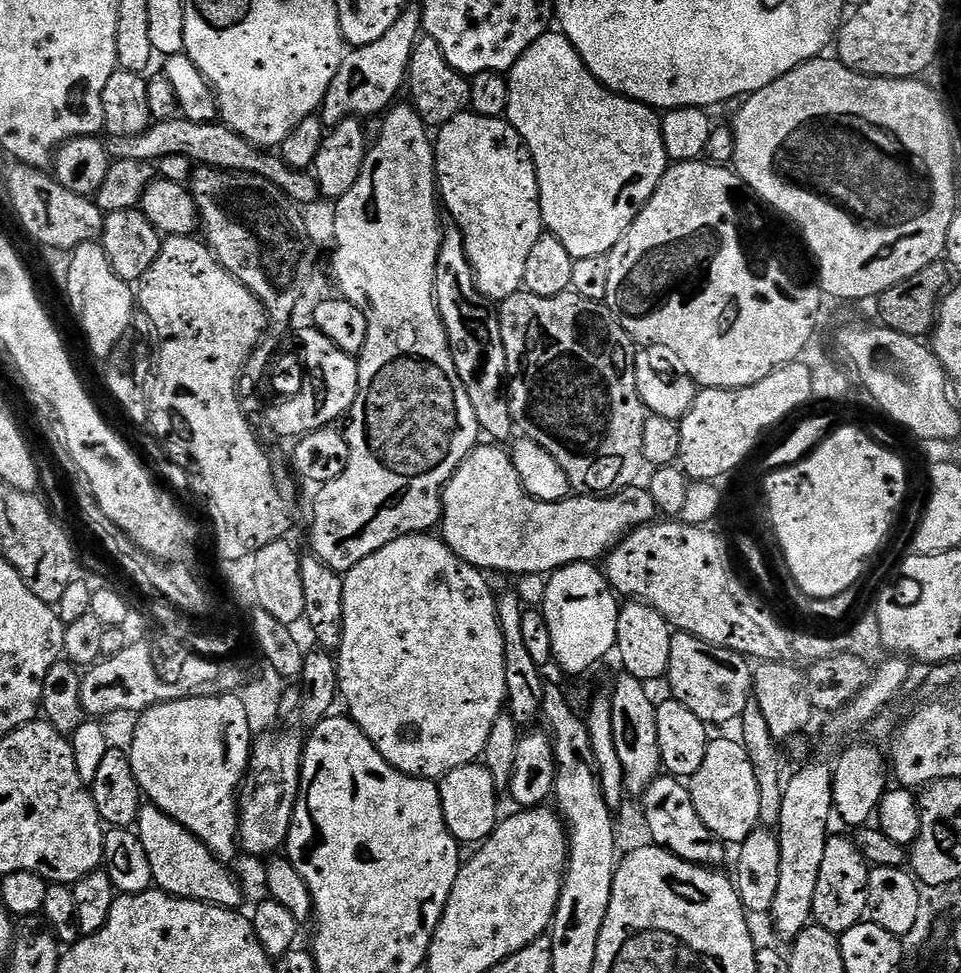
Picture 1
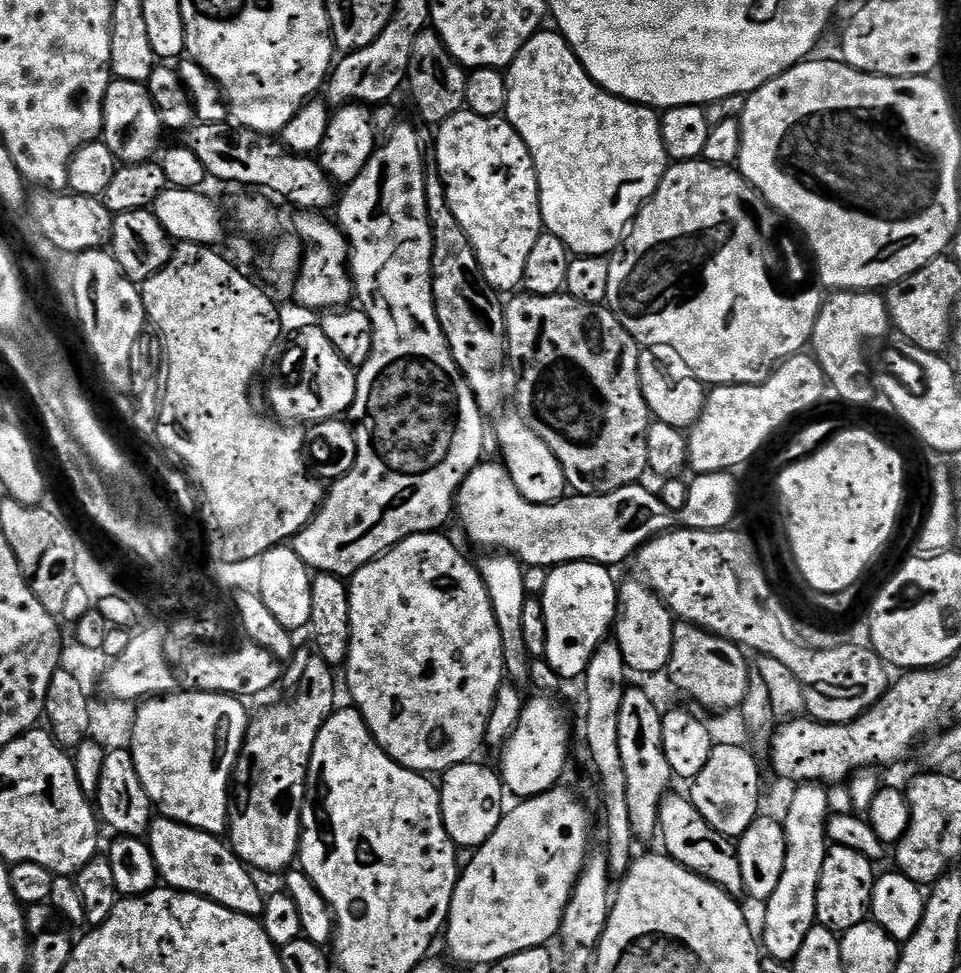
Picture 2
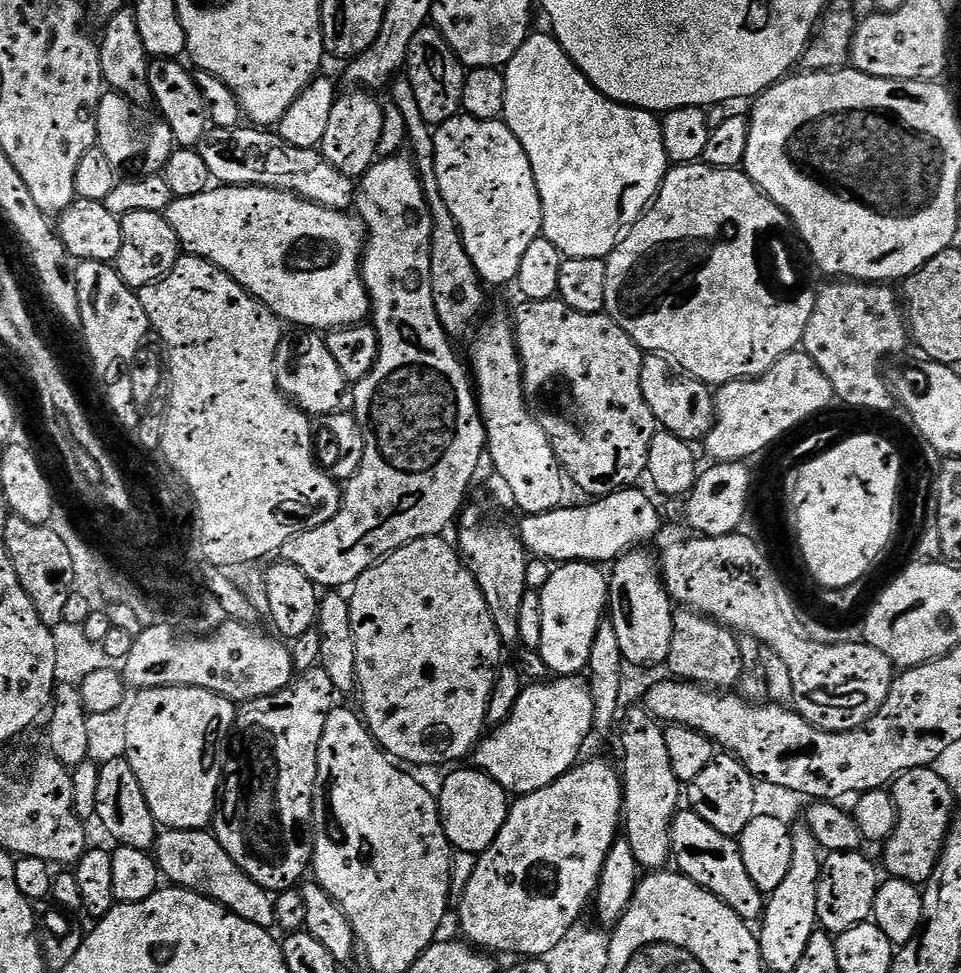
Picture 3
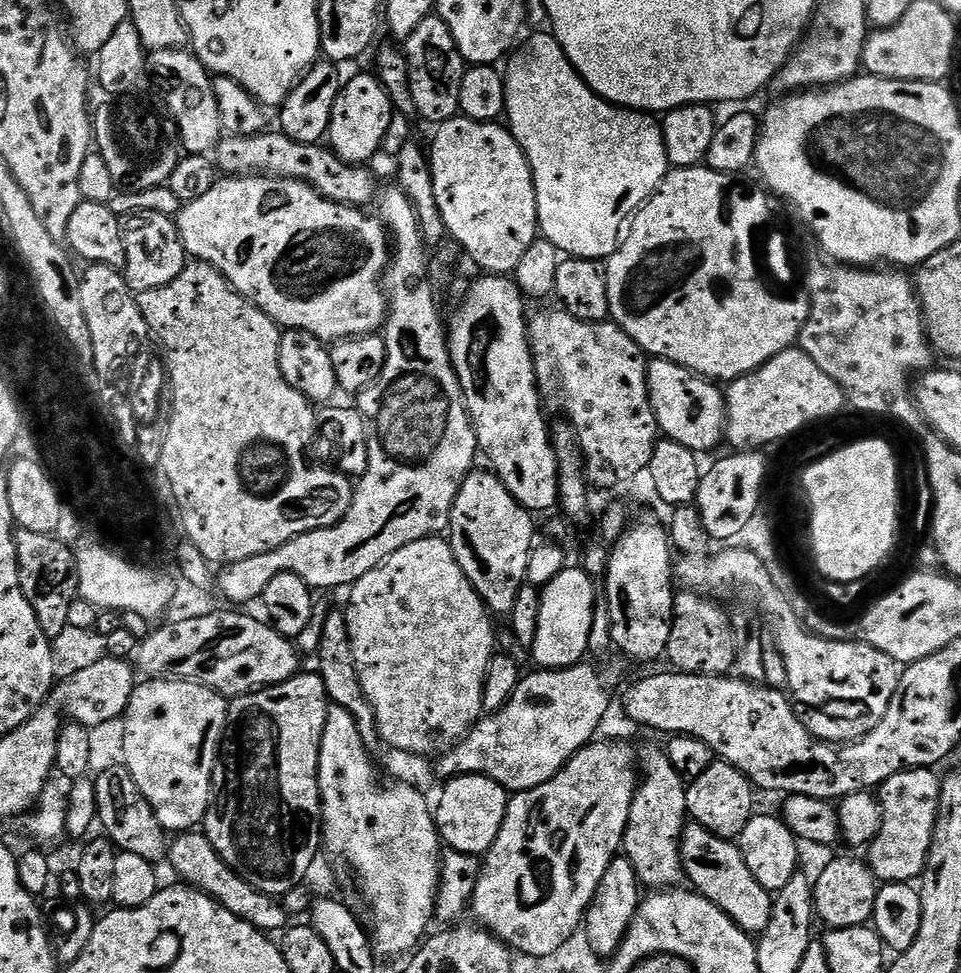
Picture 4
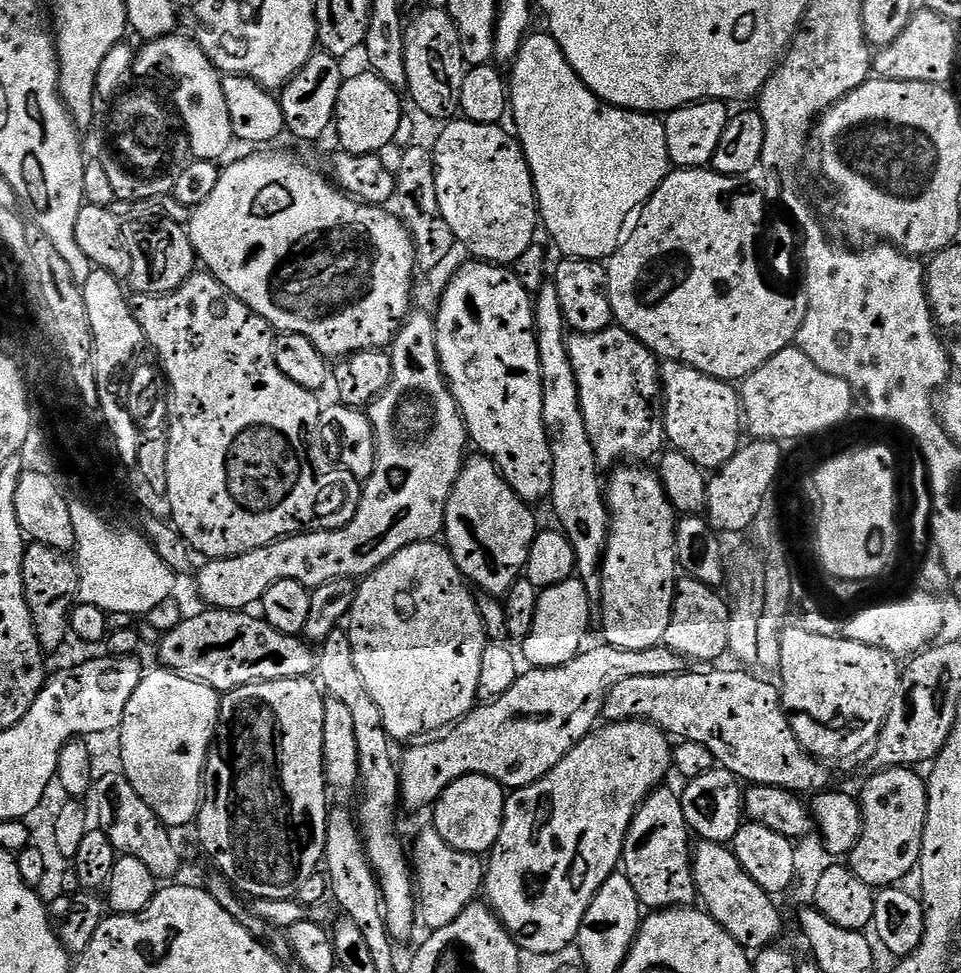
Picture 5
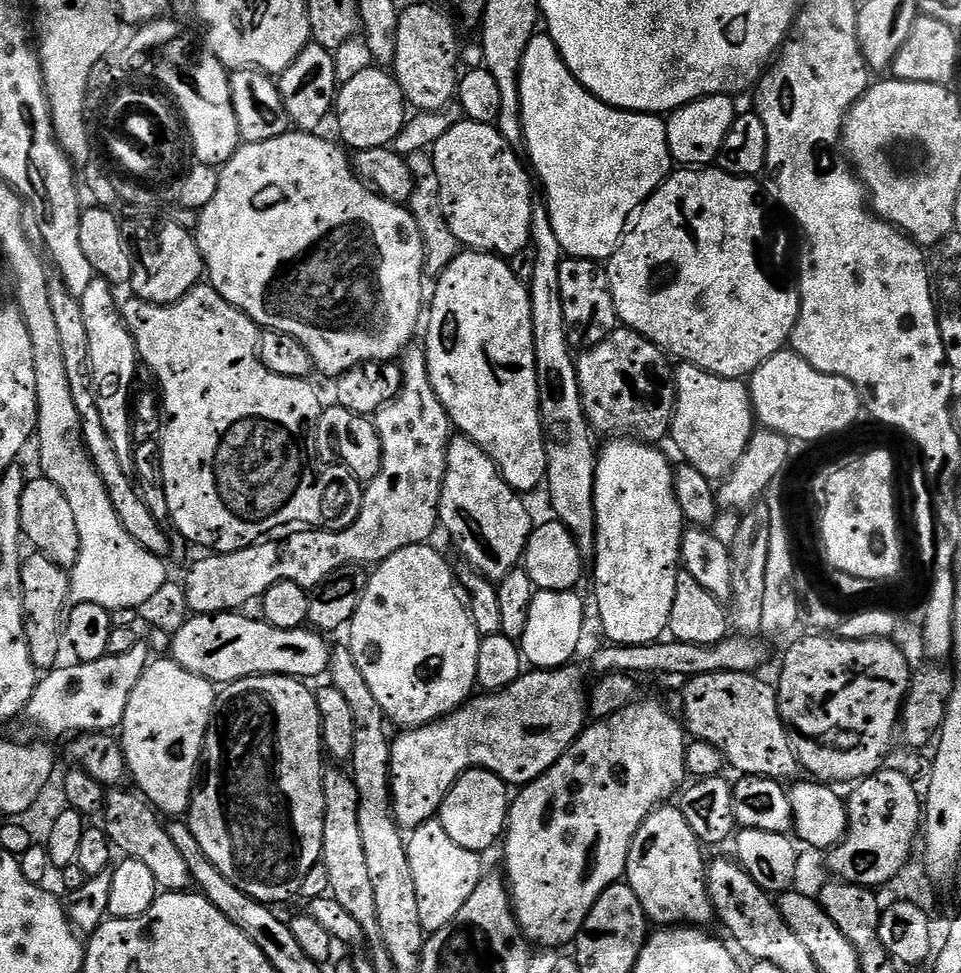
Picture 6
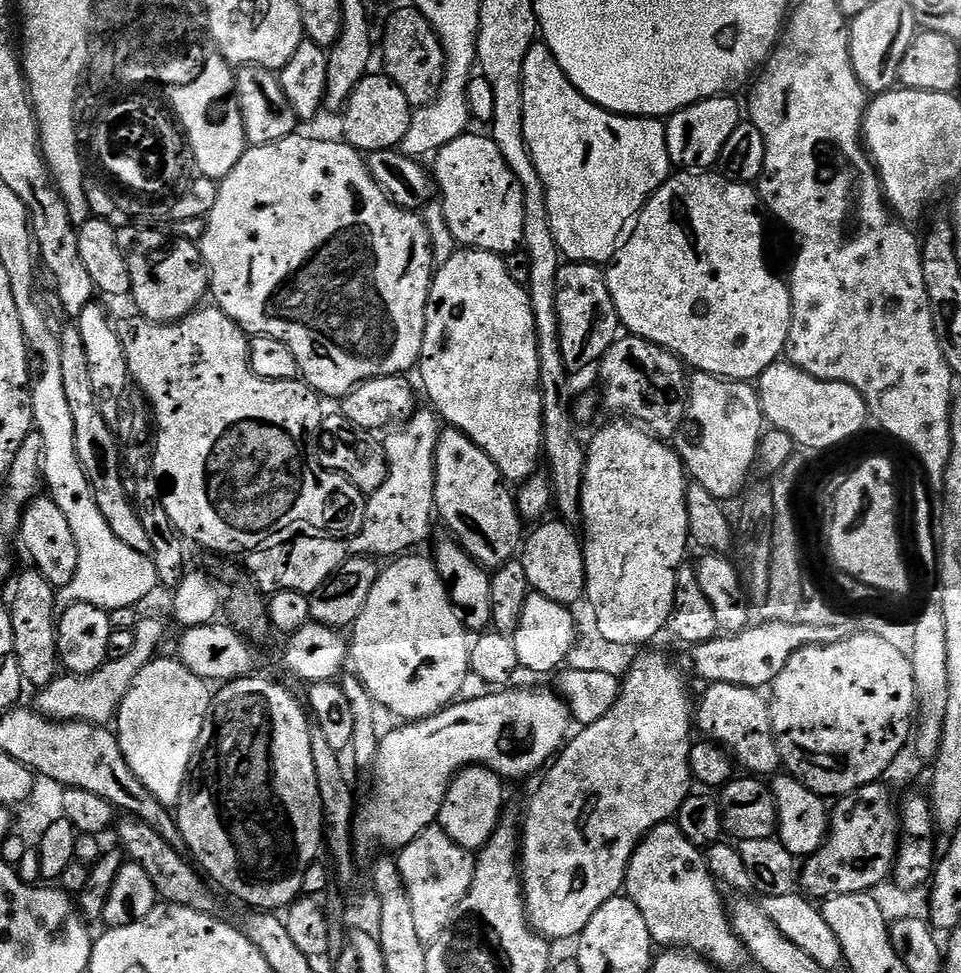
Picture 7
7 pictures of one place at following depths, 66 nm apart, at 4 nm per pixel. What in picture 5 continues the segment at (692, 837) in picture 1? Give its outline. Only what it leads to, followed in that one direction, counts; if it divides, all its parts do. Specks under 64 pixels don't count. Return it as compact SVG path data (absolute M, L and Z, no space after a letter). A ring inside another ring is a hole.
M700 840L692 854L692 873L699 903L742 947L746 950L761 950L780 940L780 927L784 920L772 901L775 899L769 892L762 890L762 886L758 886L750 874L746 874L742 862L738 862L728 844Z

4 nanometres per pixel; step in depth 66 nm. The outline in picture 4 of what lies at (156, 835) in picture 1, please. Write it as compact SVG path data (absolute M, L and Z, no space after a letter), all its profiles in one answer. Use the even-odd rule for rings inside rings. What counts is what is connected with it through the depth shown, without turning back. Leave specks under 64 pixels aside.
M190 830L177 835L169 845L167 854L168 863L187 885L197 891L205 892L213 899L219 901L224 908L230 910L236 917L250 922L255 928L268 934L272 931L283 931L290 922L290 917L283 905L273 897L249 886L243 877L237 875L232 868L226 866L221 856L214 850L204 833Z

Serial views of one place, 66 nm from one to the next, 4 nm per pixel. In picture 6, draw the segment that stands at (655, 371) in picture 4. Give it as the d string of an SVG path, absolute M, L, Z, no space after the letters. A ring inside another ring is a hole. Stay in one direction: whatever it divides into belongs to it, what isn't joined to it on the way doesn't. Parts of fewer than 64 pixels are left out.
M680 362L674 368L674 383L676 385L676 409L672 412L670 440L676 443L683 459L698 474L707 480L720 482L731 473L732 468L742 458L747 443L754 431L754 413L752 411L752 393L749 385L743 379L731 376L715 376L696 364Z

